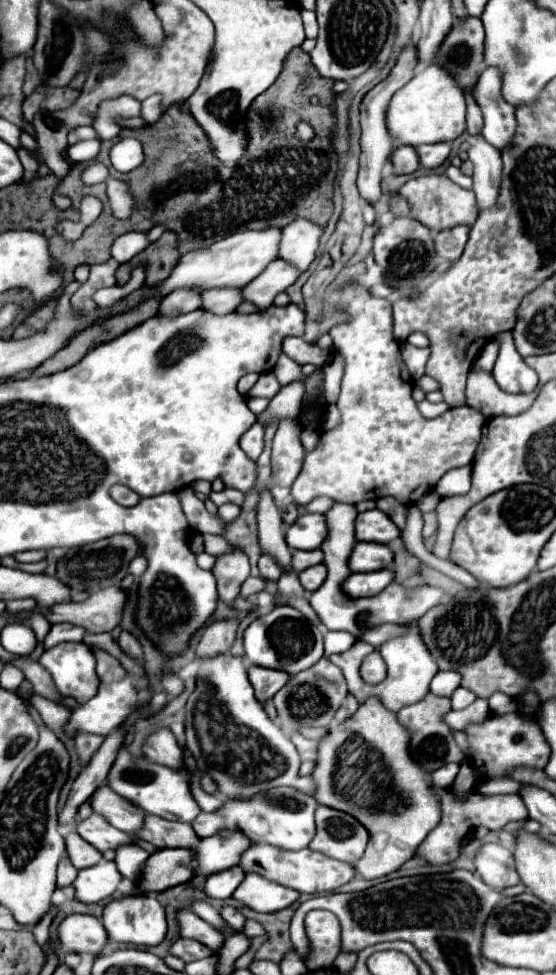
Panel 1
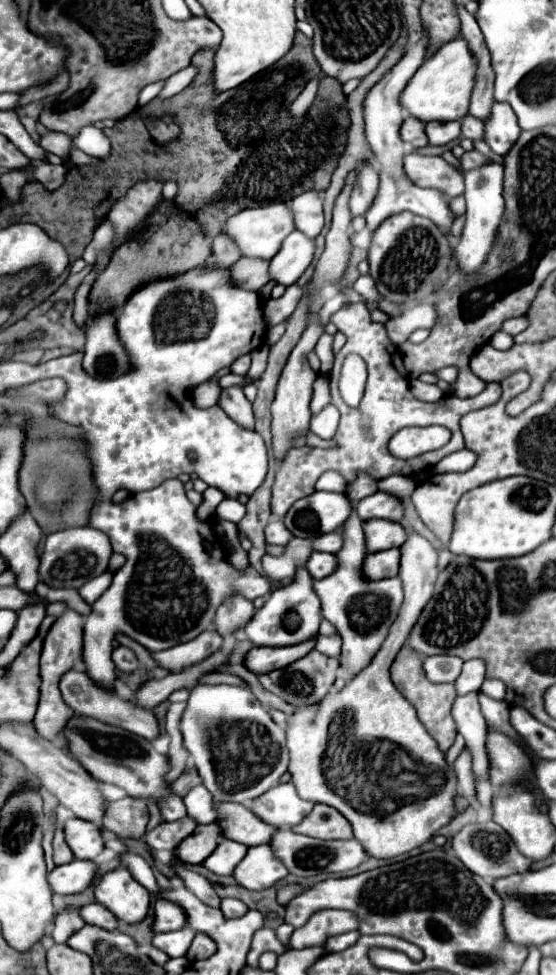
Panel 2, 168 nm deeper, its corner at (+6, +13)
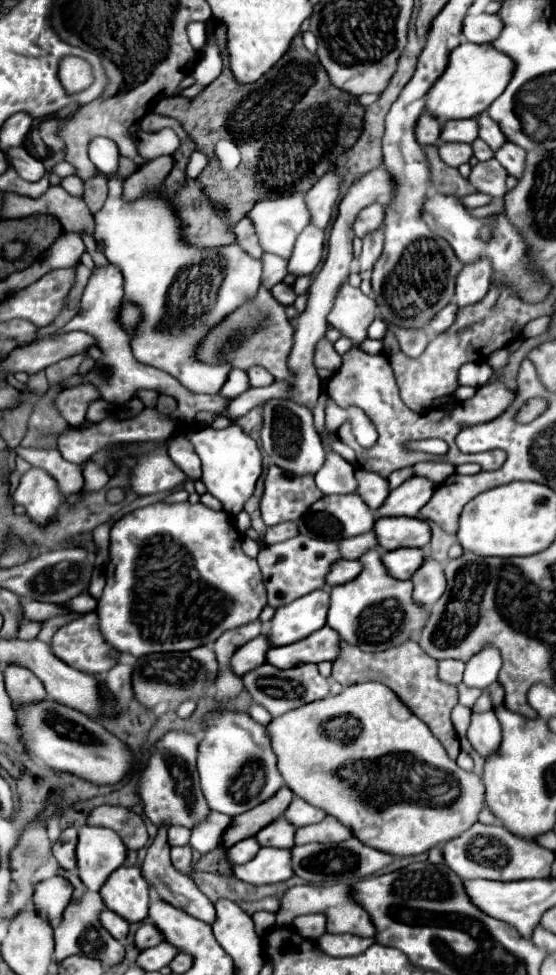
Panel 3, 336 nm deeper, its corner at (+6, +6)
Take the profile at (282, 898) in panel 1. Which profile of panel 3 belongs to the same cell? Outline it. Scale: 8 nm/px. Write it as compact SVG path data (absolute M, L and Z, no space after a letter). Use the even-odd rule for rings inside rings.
M261 848L253 860L233 866L233 874L253 886L285 882L293 876L291 852L281 848Z

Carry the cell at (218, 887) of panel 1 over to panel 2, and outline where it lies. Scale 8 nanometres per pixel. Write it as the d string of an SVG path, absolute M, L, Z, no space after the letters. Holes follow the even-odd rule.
M221 839L217 849L203 861L203 865L217 875L233 875L233 869L245 857L247 849L249 849L247 845L241 845L237 841Z

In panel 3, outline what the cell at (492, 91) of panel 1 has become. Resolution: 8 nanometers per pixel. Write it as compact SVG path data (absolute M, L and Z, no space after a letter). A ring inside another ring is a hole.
M509 140L495 152L497 162L507 170L511 176L521 176L521 168L525 168L525 150L517 144L511 144Z

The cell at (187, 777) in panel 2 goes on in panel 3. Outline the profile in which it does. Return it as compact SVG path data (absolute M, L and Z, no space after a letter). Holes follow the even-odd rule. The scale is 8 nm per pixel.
M159 826L157 828L157 836L153 840L153 844L147 848L147 856L145 856L145 862L143 862L143 872L147 876L147 880L151 882L151 888L155 890L155 894L161 898L161 900L167 900L169 904L173 904L175 908L181 908L193 916L197 916L199 920L205 920L207 924L213 924L215 920L215 906L213 902L197 888L197 884L191 880L191 876L187 872L181 872L177 870L173 864L171 864L171 858L169 858L169 844L167 844L167 828L169 826Z

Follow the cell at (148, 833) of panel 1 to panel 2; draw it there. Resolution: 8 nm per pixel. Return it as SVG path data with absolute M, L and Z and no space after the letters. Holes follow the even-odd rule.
M125 797L107 803L103 815L103 827L115 833L119 839L141 839L149 821L149 811L143 799Z

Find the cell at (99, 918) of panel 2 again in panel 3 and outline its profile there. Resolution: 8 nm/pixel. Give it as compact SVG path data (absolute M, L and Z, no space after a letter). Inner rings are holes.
M101 910L99 918L101 918L103 928L105 928L109 934L113 934L117 940L123 940L123 938L127 936L127 932L129 932L129 922L123 920L121 916L117 916L115 912L111 912L111 910Z

